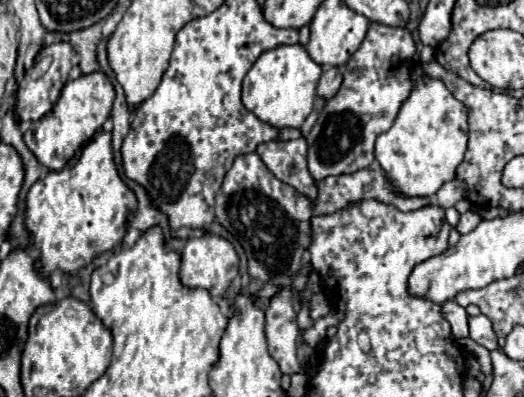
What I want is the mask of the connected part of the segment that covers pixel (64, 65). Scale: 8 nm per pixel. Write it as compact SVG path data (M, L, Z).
M60 41L60 43L44 47L44 53L52 55L50 69L40 79L26 77L18 85L16 113L18 113L20 121L42 119L52 109L52 105L58 101L60 91L62 91L64 83L68 81L68 73L72 69L70 59L74 55L72 45L66 41Z

